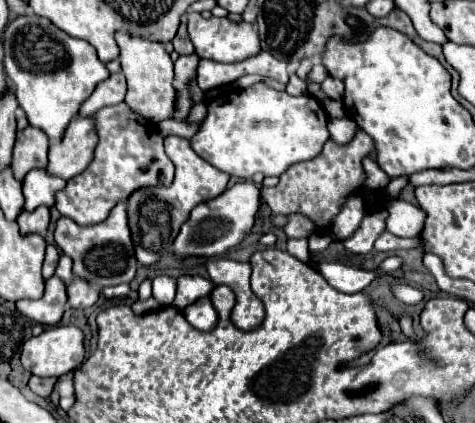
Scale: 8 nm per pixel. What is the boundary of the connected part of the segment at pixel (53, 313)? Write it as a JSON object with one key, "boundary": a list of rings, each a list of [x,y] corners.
{"boundary":[[[52,276],[46,280],[46,290],[40,300],[18,300],[16,308],[22,312],[22,316],[44,324],[44,326],[56,326],[66,310],[67,289],[64,282],[58,276]]]}

